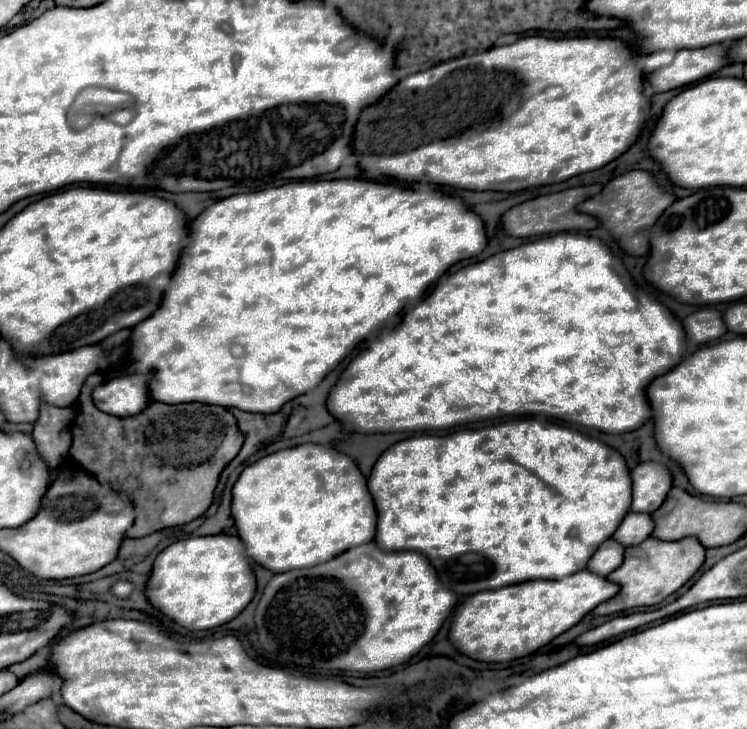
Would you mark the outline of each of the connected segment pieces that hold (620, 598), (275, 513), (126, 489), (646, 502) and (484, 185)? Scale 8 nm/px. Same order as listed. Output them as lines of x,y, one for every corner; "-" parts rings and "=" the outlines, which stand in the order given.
650,536
642,544
626,548
622,566
608,576
608,580
614,580
616,584
620,584
620,592
614,598
602,602
594,610
594,614
616,614
628,608
654,606
662,602
666,596
674,594
700,570
700,566
704,564
704,558
706,558
706,548
694,536
676,540
676,542
664,542
=
308,442
260,458
242,470
232,494
232,514
248,556
276,574
328,562
352,546
372,542
376,536
378,514
366,476
358,470
358,464
350,456
324,444
=
84,386
80,396
86,396
86,402
78,402
70,456
78,466
122,492
140,508
134,526
126,532
128,538
188,524
212,506
220,472
240,452
244,442
244,434
228,408
200,402
174,406
152,402
144,416
118,418
94,406
92,388
=
642,462
632,470
632,512
656,512
672,488
672,474
660,462
=
526,36
508,46
494,46
482,54
460,56
442,64
436,64
424,72
402,78
380,102
368,106
354,132
354,154
358,156
360,168
368,174
392,176
406,182
428,180
444,186
460,186
468,190
502,190
516,192
532,186
544,186
554,182
564,182
572,176
598,170
608,162
622,156
642,134
646,120
650,118
650,98
644,94
646,74
638,68
636,52
632,52
626,42
620,38
544,38
544,36

